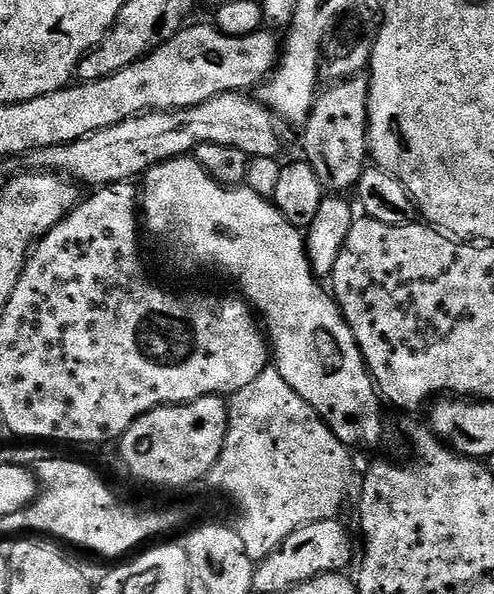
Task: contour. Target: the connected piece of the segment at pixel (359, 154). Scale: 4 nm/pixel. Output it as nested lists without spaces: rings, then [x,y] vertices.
[[[356,75],[346,78],[330,86],[318,94],[311,108],[311,114],[306,123],[301,126],[303,133],[302,160],[313,167],[317,179],[321,179],[324,190],[331,195],[347,195],[358,186],[363,170],[369,161],[369,146],[367,144],[367,104],[369,103],[369,81],[366,76]]]

